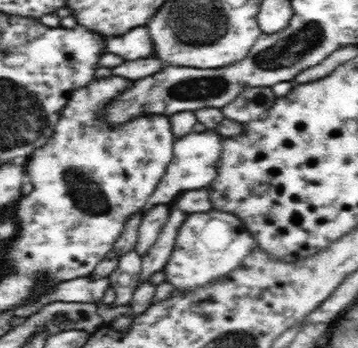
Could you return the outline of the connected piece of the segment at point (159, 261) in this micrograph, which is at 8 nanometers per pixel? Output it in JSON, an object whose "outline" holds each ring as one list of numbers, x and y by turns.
{"outline":[[171,207,170,215,165,226,161,229,157,240,153,246,141,257,142,265,139,275,140,284,149,280,149,277,169,262,171,253,174,251,174,244,179,227,186,221,189,216,186,212]]}

